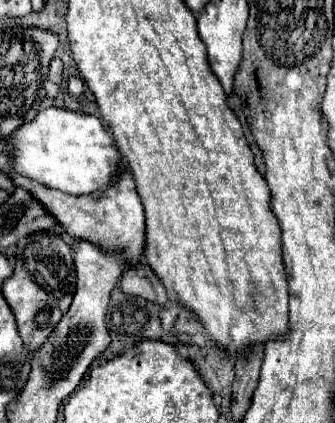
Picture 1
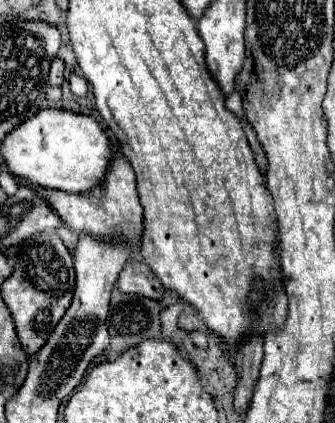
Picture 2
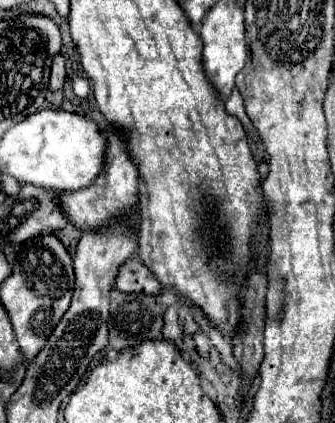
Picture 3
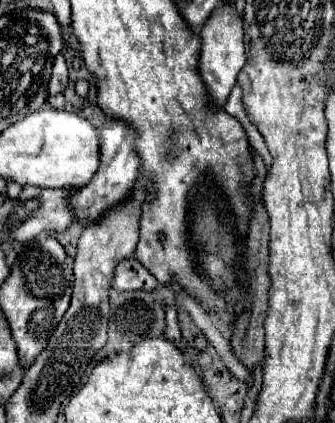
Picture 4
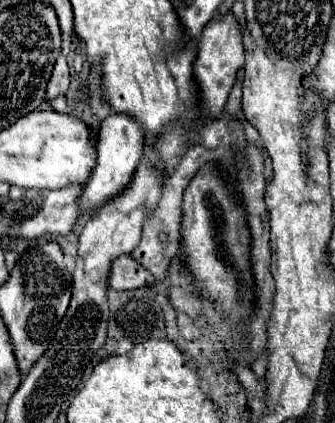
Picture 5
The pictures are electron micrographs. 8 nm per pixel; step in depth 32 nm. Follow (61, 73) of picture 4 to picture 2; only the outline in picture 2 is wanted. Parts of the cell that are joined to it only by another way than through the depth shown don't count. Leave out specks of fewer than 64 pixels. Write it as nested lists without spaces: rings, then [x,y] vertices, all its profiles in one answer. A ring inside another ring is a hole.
[[[54,58],[52,60],[48,78],[50,78],[50,84],[52,86],[62,86],[62,82],[64,82],[64,62],[60,58]]]

